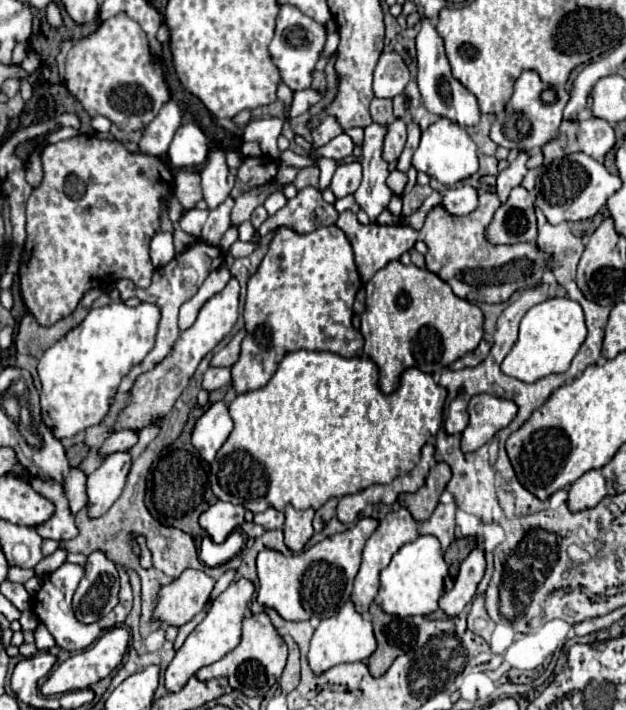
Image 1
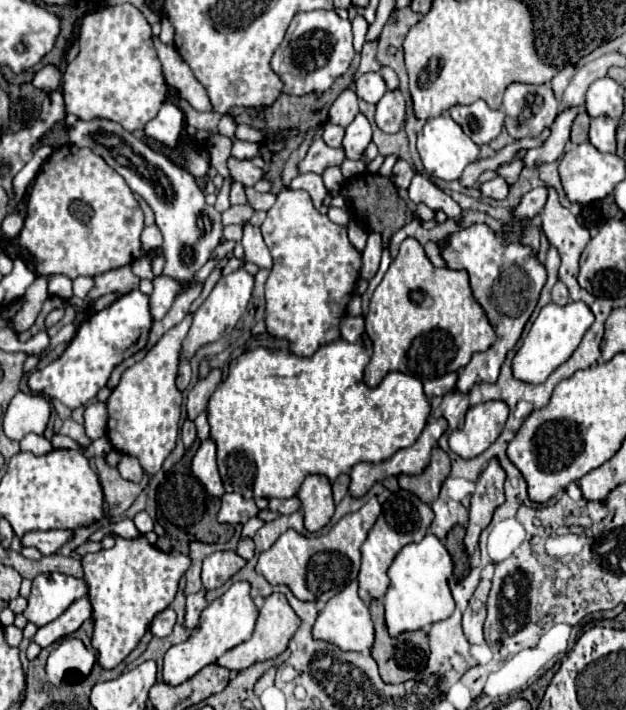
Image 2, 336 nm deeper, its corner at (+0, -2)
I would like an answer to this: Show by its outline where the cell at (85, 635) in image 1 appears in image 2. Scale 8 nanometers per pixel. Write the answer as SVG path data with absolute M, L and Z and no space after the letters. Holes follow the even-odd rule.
M43 573L33 579L31 599L23 615L27 621L43 627L45 623L59 617L73 601L87 593L83 579L75 579L63 573Z

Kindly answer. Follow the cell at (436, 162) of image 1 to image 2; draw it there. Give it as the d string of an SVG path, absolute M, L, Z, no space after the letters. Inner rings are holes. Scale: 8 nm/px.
M445 113L441 117L429 119L423 129L417 135L417 151L423 161L423 167L429 175L445 179L445 181L455 181L461 177L463 169L473 163L479 157L479 147L463 133L463 129Z

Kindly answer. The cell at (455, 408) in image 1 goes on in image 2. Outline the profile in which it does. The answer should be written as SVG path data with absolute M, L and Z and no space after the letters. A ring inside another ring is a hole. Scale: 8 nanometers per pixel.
M471 225L455 233L449 233L437 241L437 247L447 267L469 271L473 295L477 303L485 309L497 337L495 343L489 347L489 351L475 353L469 365L461 371L457 389L461 393L467 393L475 383L497 381L507 351L513 349L515 343L519 341L523 327L537 305L539 293L547 281L547 271L543 263L539 263L537 253L531 247L523 243L503 243L503 239L499 239L499 233L495 233L487 225Z

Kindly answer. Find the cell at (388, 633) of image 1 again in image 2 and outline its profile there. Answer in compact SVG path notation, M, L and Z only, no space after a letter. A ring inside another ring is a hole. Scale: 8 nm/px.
M373 599L369 603L369 609L371 609L371 619L375 623L375 643L373 643L371 655L379 665L381 679L385 683L405 683L409 679L415 679L427 665L427 657L429 657L427 633L425 631L411 631L411 633L403 633L393 639L393 637L389 637L387 625L383 619L383 603L379 599Z

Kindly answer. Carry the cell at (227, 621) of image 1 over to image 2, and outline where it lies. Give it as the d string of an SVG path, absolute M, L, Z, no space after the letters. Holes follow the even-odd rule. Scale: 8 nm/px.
M237 581L233 583L219 599L207 605L207 609L199 617L199 627L195 627L185 643L173 645L165 653L165 667L163 667L163 681L169 685L179 685L199 673L203 667L215 663L223 653L233 649L235 645L251 639L257 621L257 607L249 595L249 583Z

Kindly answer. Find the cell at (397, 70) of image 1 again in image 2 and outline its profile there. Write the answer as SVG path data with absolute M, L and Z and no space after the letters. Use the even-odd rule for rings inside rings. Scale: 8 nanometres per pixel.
M363 73L355 83L357 83L357 97L367 103L377 103L387 91L387 85L383 83L383 77L379 73Z

